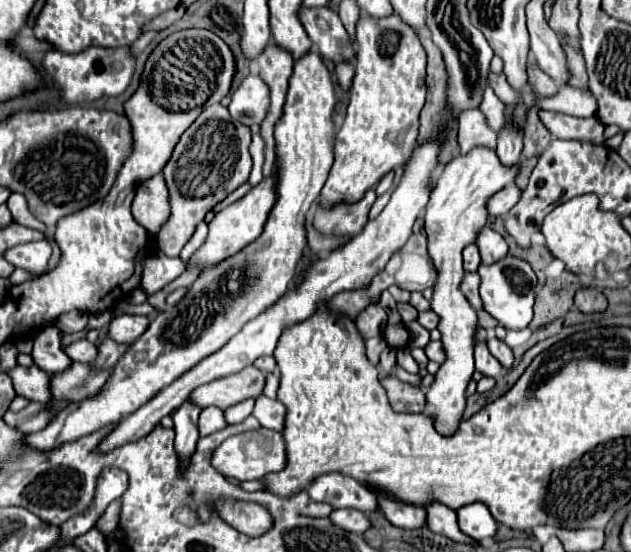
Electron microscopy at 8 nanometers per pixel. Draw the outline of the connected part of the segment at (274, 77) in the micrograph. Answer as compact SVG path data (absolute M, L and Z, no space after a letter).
M270 44L262 56L258 56L258 70L260 78L270 88L270 106L264 122L260 124L260 136L266 142L266 160L264 160L264 176L270 176L276 164L276 142L274 142L274 126L276 120L282 118L282 106L286 102L288 78L292 74L292 56L282 48Z

